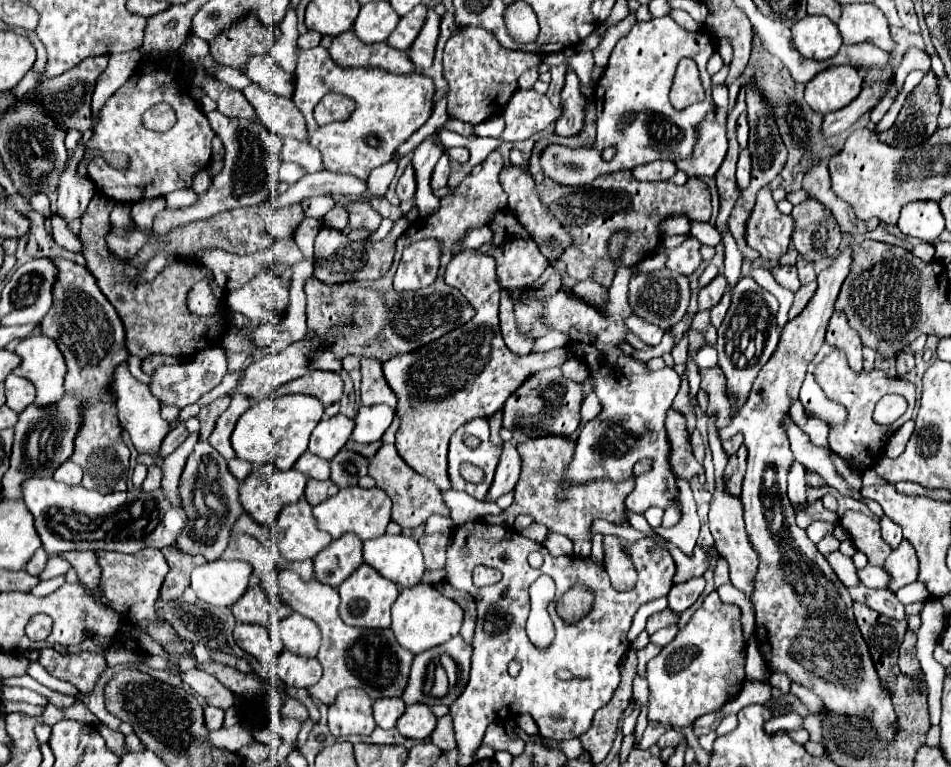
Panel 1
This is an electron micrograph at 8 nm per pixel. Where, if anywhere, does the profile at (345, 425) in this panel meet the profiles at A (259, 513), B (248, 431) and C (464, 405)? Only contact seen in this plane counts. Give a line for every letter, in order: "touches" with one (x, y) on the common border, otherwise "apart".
A: apart
B: touches (311, 432)
C: apart

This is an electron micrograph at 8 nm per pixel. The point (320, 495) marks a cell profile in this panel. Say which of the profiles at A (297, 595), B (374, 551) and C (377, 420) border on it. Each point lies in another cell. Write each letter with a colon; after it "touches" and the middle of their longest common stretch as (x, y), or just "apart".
A: apart
B: apart
C: apart

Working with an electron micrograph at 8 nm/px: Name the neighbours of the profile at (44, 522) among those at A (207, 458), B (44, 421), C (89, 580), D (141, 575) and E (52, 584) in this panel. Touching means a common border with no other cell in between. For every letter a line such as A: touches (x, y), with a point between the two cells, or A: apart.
A: touches (184, 526)
B: touches (30, 478)
C: touches (79, 550)
D: touches (128, 552)
E: apart

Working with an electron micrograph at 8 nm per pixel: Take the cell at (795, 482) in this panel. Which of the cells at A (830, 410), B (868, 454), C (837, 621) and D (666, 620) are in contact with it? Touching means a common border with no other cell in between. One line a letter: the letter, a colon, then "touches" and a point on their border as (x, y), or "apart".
A: apart
B: apart
C: touches (786, 486)
D: apart

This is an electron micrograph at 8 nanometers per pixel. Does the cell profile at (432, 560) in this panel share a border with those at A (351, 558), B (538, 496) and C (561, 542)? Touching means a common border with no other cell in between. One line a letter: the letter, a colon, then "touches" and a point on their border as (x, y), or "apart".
A: apart
B: apart
C: apart

